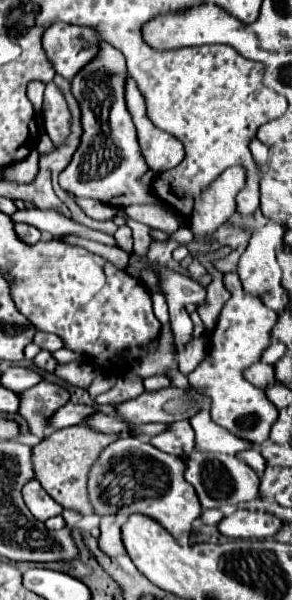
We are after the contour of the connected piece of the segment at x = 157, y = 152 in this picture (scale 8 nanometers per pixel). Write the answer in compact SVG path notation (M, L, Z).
M133 80L127 82L127 108L137 126L139 146L143 150L143 158L145 158L149 170L159 174L163 170L177 166L183 160L183 144L177 138L173 138L171 134L155 128L147 120L143 96L137 90Z

